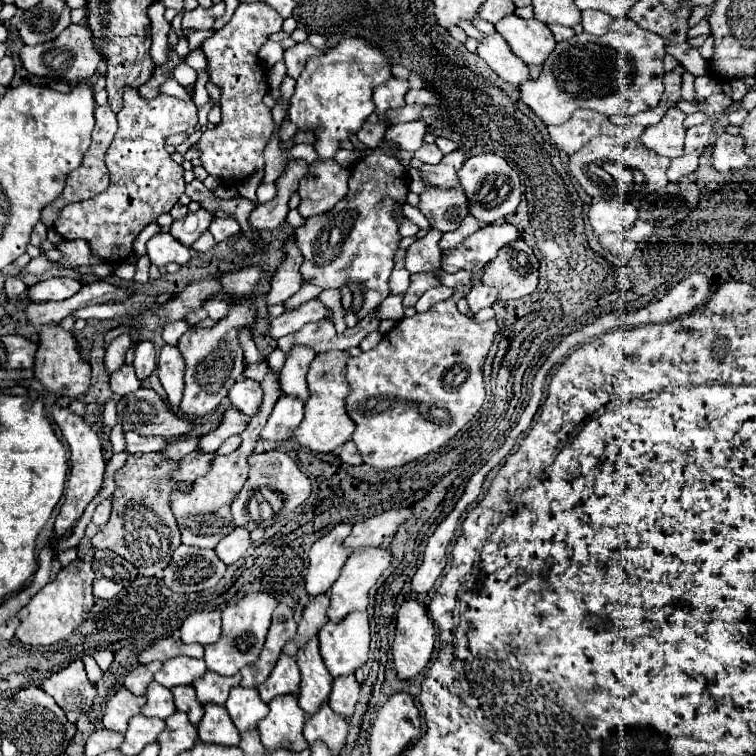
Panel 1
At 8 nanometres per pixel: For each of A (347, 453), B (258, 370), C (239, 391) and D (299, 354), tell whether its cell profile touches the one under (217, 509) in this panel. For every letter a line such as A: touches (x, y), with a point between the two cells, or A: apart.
A: apart
B: touches (265, 374)
C: touches (260, 400)
D: touches (280, 383)

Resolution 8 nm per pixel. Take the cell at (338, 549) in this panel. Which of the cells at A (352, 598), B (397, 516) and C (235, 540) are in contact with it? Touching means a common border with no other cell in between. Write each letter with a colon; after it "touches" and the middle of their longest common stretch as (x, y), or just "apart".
A: touches (340, 572)
B: touches (346, 537)
C: apart

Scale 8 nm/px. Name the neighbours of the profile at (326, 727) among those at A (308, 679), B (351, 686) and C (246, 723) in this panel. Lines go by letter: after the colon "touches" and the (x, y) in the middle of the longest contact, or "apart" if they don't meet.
A: touches (318, 709)
B: touches (335, 712)
C: apart

